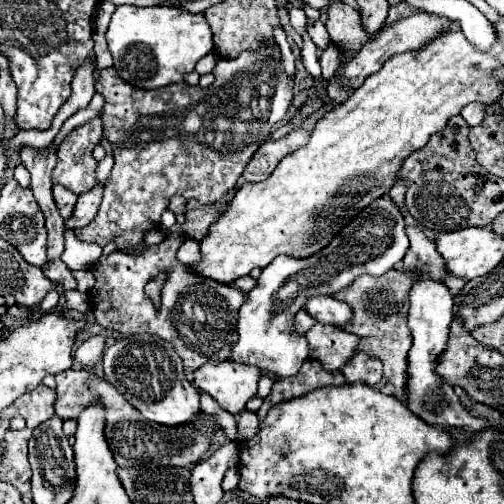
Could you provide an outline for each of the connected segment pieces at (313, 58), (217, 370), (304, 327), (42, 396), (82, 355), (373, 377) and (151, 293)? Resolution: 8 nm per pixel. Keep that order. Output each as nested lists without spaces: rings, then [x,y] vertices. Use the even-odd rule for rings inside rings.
[[[305,32],[303,34],[303,48],[301,48],[301,58],[303,58],[303,64],[305,68],[315,76],[319,78],[321,76],[321,66],[319,66],[319,56],[317,56],[317,46],[315,42],[311,40],[311,36]]]
[[[233,360],[219,364],[203,364],[193,374],[193,384],[199,392],[209,394],[219,406],[237,416],[249,398],[257,394],[259,368],[235,364]]]
[[[299,310],[299,312],[297,312],[297,316],[295,316],[295,330],[297,330],[299,334],[305,334],[313,324],[315,324],[315,320],[313,320],[305,310]]]
[[[39,386],[37,390],[31,392],[33,396],[33,430],[37,428],[37,424],[43,424],[45,420],[49,420],[55,412],[53,412],[53,402],[55,402],[55,390]]]
[[[93,336],[75,350],[75,360],[83,366],[91,366],[101,358],[103,350],[105,350],[105,340],[101,336]]]
[[[357,352],[355,356],[351,356],[349,362],[341,368],[341,372],[349,382],[361,380],[361,382],[367,382],[369,386],[379,384],[381,376],[383,376],[381,360],[365,354],[365,352]]]
[[[161,272],[161,276],[157,276],[155,280],[151,280],[151,282],[147,284],[147,296],[153,300],[153,304],[155,304],[157,310],[161,308],[161,288],[163,288],[165,280],[167,280],[167,274]]]

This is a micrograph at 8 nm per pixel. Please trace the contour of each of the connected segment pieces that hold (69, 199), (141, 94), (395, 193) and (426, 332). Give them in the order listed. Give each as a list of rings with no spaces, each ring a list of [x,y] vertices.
[[[53,184],[53,196],[55,196],[55,204],[57,204],[61,216],[67,220],[71,216],[73,208],[75,208],[77,196],[71,190],[67,190],[67,188],[59,186],[59,184]]]
[[[275,40],[261,44],[257,50],[243,50],[233,60],[221,58],[213,68],[213,74],[215,82],[209,88],[179,82],[159,90],[143,90],[127,84],[115,68],[99,70],[95,90],[105,100],[101,120],[105,140],[113,146],[115,164],[95,220],[87,228],[75,230],[79,240],[95,242],[99,246],[115,242],[117,248],[127,250],[129,254],[139,254],[147,248],[147,244],[143,244],[143,234],[159,224],[173,194],[197,198],[201,204],[215,204],[235,186],[251,156],[271,136],[275,124],[287,114],[295,82],[281,64],[281,50]]]
[[[397,180],[397,184],[391,188],[391,192],[389,192],[389,198],[395,202],[395,206],[397,208],[403,208],[403,198],[405,198],[405,184],[403,184],[403,180]]]
[[[421,278],[411,288],[411,310],[409,310],[409,328],[413,332],[413,346],[407,354],[407,382],[405,382],[405,404],[407,408],[419,416],[423,422],[431,426],[445,428],[467,428],[471,432],[483,430],[487,424],[481,418],[471,416],[451,384],[445,384],[437,372],[437,360],[447,348],[449,340],[449,324],[453,320],[453,298],[445,284],[439,284],[429,278]]]

